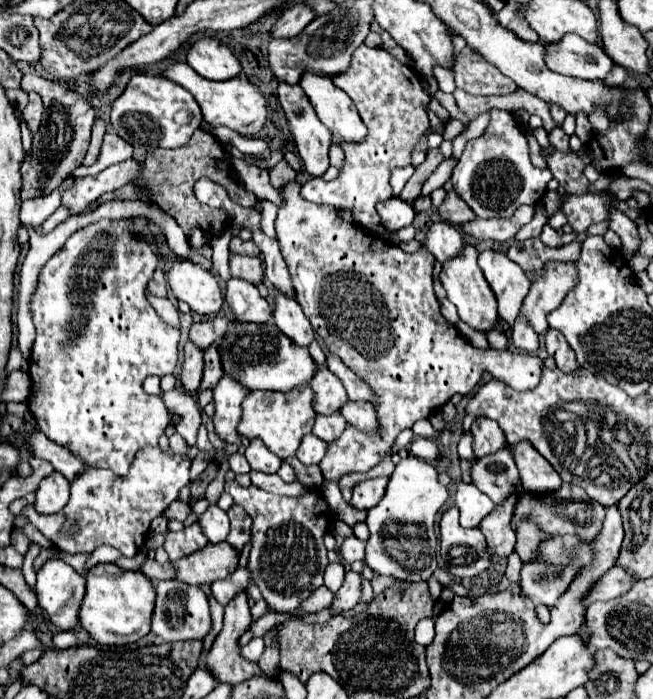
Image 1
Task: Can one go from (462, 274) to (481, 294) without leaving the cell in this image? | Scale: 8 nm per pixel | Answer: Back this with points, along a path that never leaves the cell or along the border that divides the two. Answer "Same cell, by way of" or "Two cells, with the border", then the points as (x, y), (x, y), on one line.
Same cell, by way of (471, 285)

